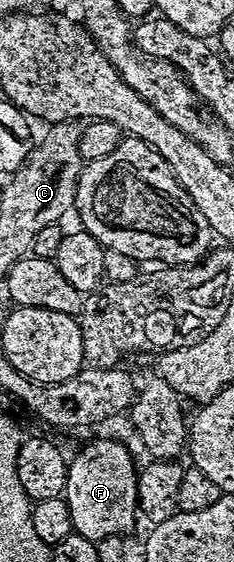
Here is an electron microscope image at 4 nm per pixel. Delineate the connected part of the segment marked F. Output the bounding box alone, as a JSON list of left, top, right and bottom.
[64,440,138,542]

